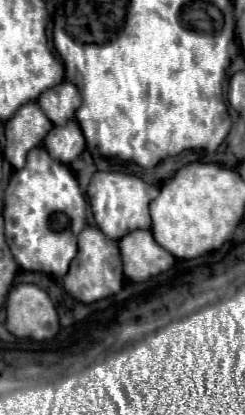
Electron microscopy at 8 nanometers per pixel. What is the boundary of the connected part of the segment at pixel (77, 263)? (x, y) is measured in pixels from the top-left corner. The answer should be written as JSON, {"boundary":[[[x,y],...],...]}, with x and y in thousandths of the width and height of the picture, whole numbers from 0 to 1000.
{"boundary":[[[347,547],[322,561],[322,610],[306,614],[298,643],[282,643],[273,663],[257,667],[257,692],[331,730],[380,730],[486,706],[502,692],[502,643],[478,586],[429,571],[396,547]]]}

